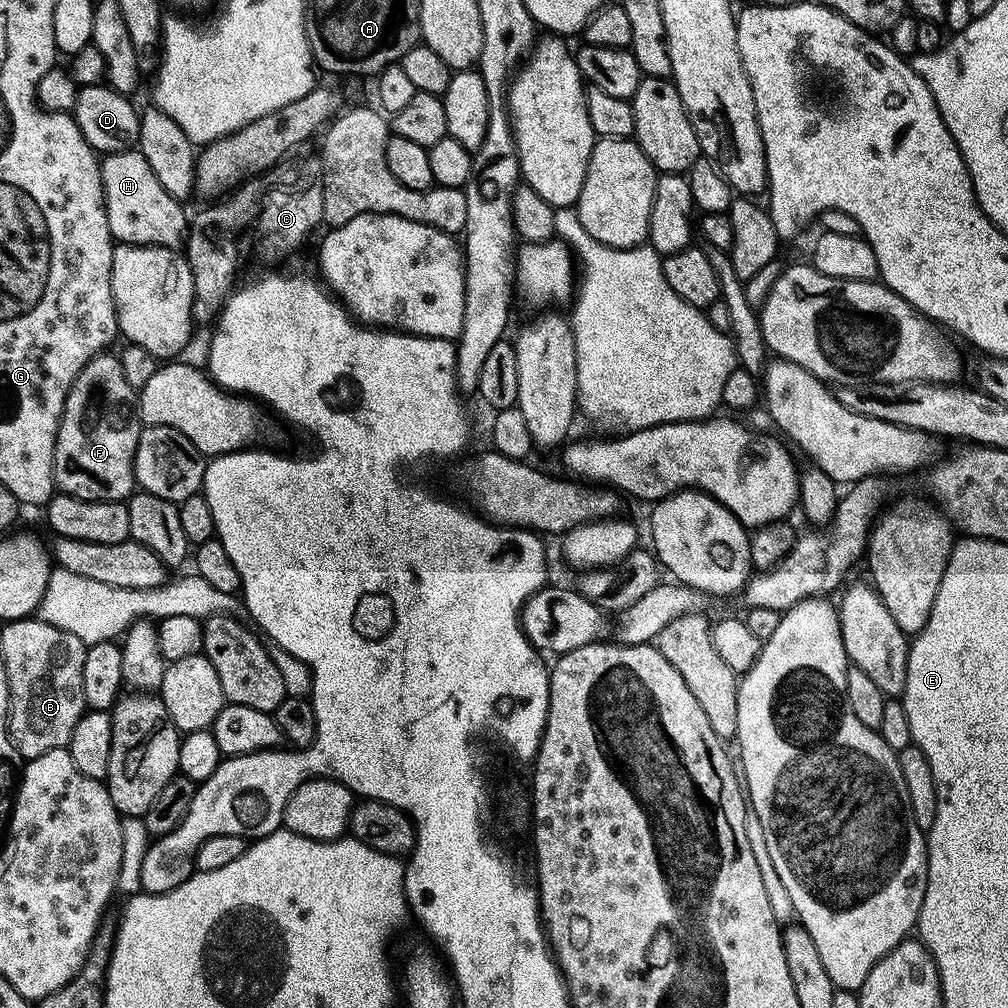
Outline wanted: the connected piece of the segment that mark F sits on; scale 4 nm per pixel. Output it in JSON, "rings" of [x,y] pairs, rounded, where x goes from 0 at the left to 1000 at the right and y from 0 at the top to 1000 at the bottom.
{"rings":[[[104,347],[99,349],[73,375],[63,397],[63,410],[60,413],[60,426],[56,432],[54,462],[52,475],[55,483],[63,491],[75,492],[79,496],[126,497],[136,483],[135,479],[135,443],[139,434],[140,419],[137,408],[136,386],[125,379],[125,370],[121,367],[118,352]]]}

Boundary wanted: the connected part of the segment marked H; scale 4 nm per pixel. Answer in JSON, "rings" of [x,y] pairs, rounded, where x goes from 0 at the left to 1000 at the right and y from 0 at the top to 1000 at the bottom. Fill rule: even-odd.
{"rings":[[[138,149],[104,154],[99,164],[99,172],[103,182],[105,216],[112,239],[119,242],[152,242],[154,246],[172,248],[178,247],[184,241],[188,219],[188,211],[183,211],[184,203],[180,199],[165,192],[165,188],[161,188],[161,181],[157,181],[153,169],[149,169],[149,161],[145,161],[145,157]]]}

